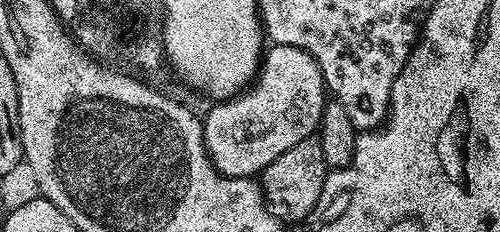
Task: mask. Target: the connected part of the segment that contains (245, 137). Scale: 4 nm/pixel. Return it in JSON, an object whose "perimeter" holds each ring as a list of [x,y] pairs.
{"perimeter":[[[272,44],[263,53],[262,63],[252,83],[228,100],[213,103],[213,108],[203,113],[204,145],[212,165],[224,176],[259,177],[274,158],[286,154],[290,146],[298,146],[298,142],[309,139],[319,129],[325,103],[324,75],[312,55],[293,44]]]}

